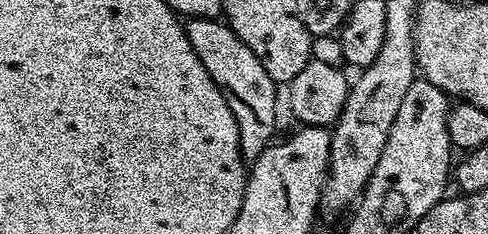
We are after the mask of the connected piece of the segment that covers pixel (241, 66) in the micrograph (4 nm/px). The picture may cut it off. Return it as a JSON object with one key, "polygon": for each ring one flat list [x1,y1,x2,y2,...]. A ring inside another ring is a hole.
{"polygon":[[190,17,184,26,195,55,199,55,199,63,207,67,207,75,211,75,223,99,227,99,231,115,235,115,242,154,261,153,274,140,273,132,277,129,278,82,273,81,267,71,263,71,263,63,259,63,255,51,251,51,251,47,247,47,247,43,243,43,243,39,239,39,239,35,235,35,235,31,224,20]]}

